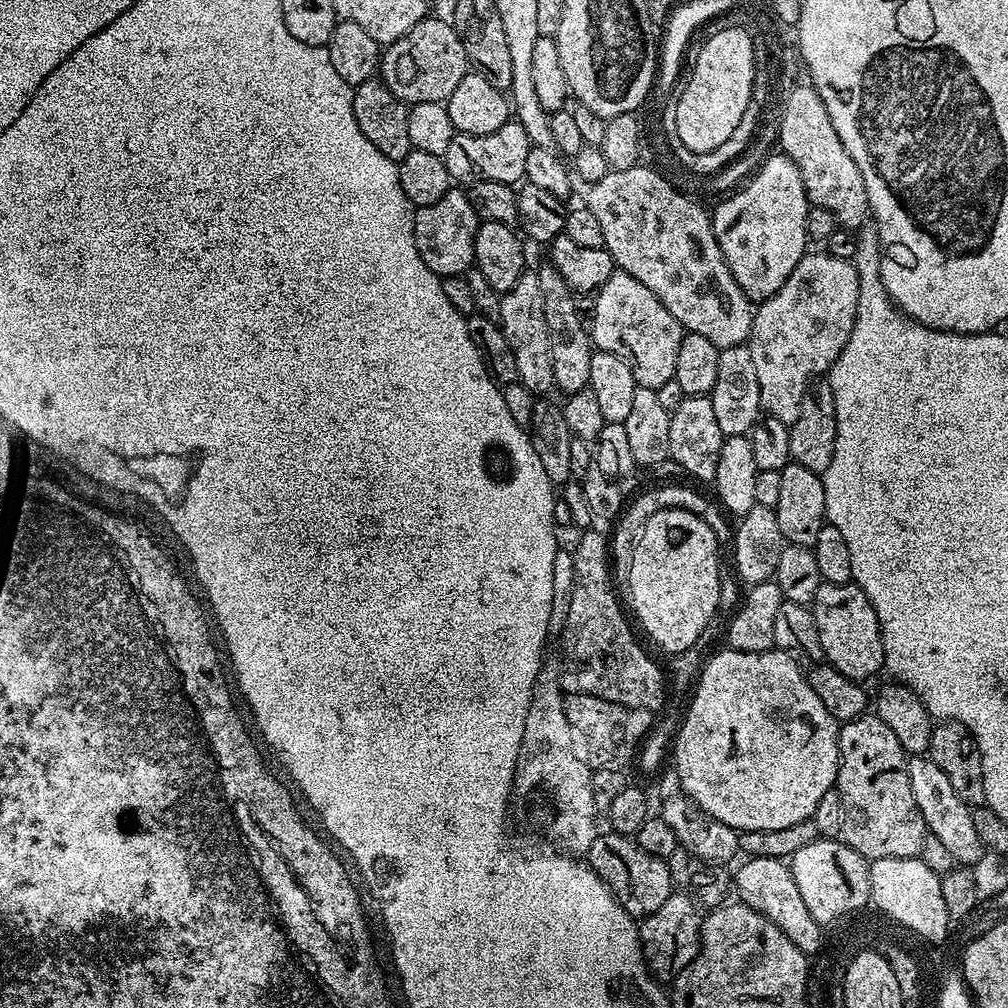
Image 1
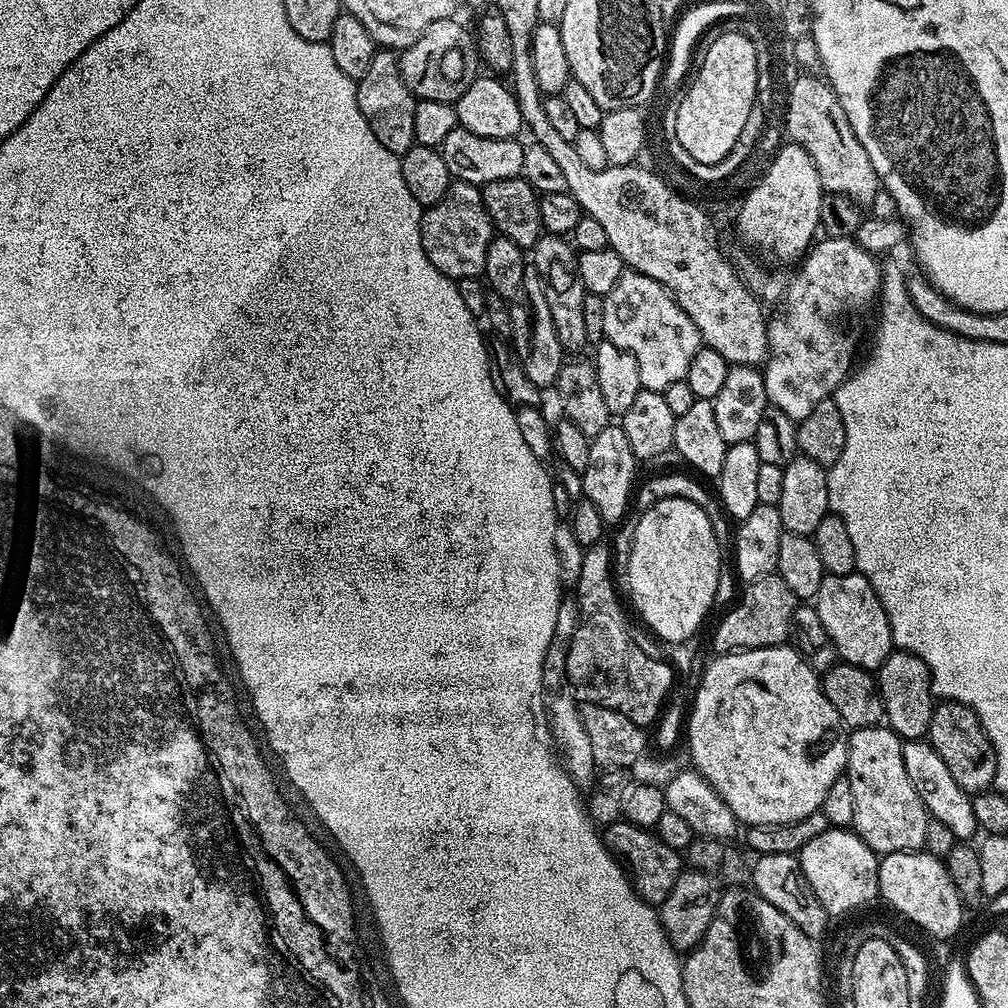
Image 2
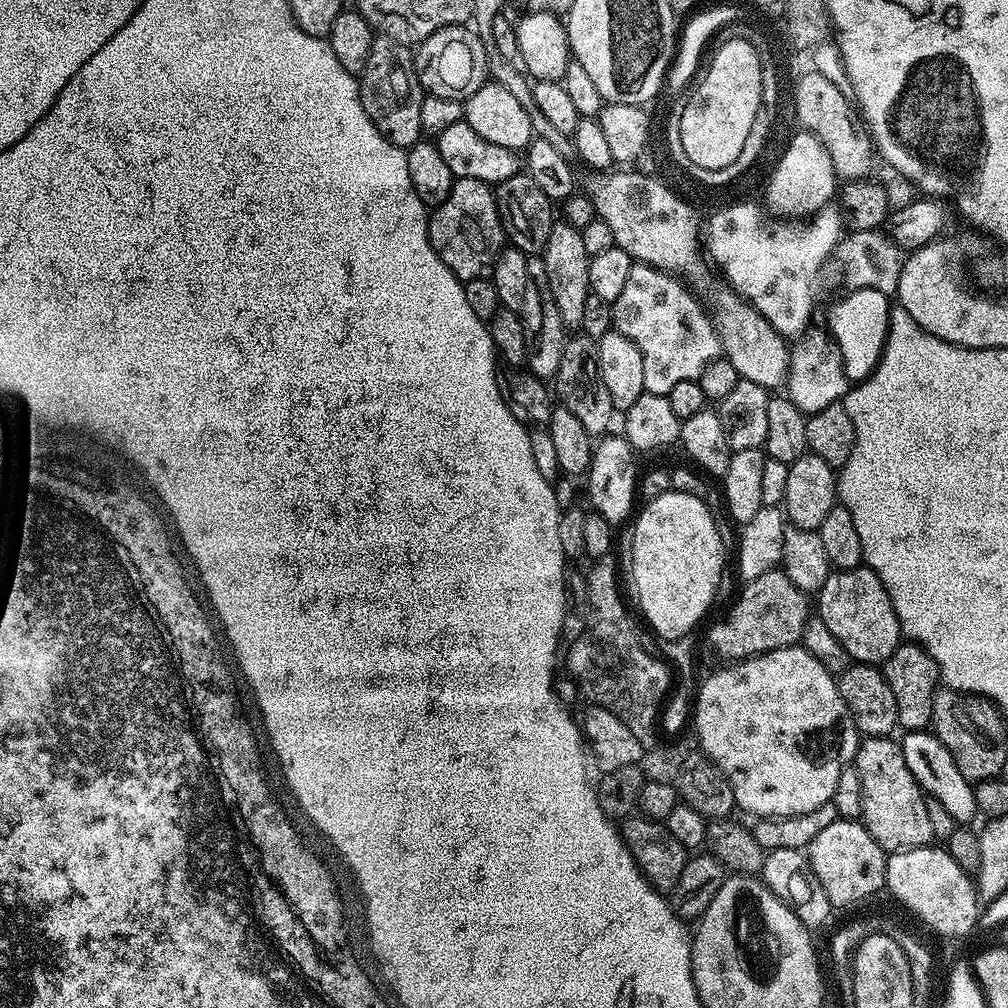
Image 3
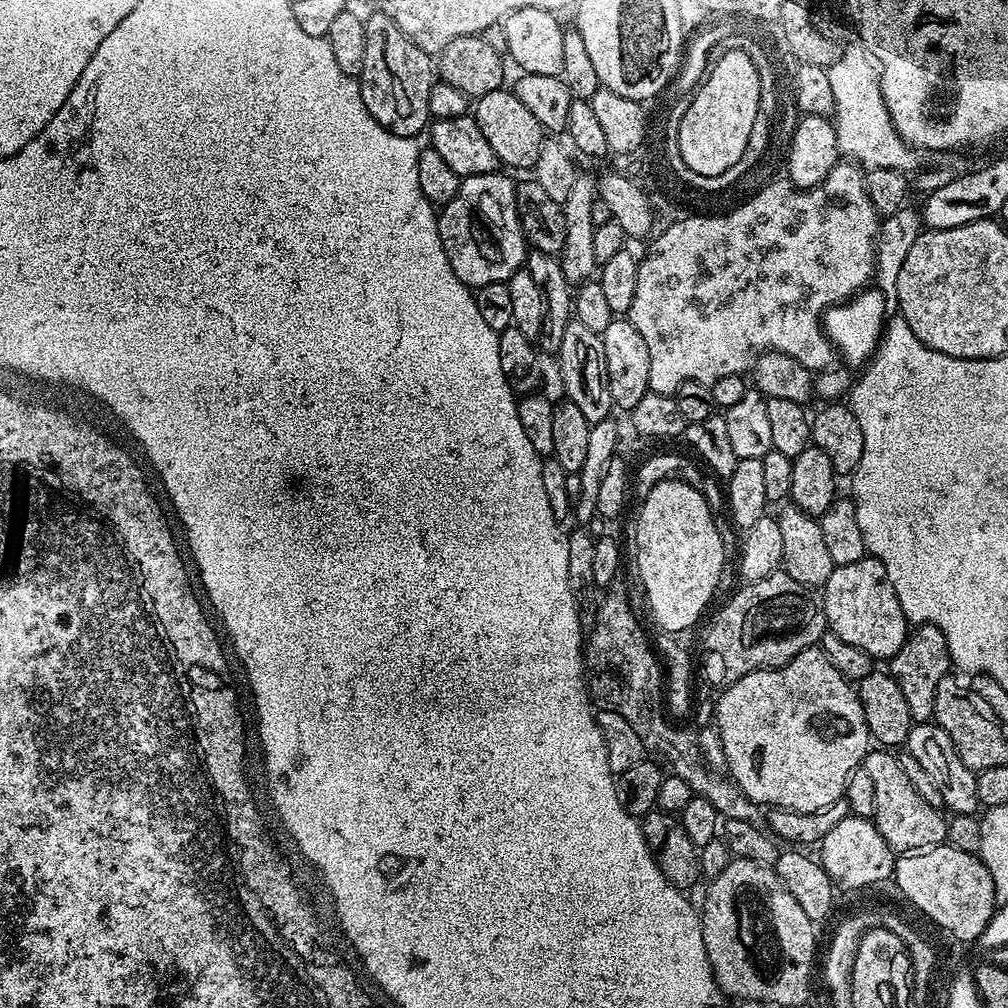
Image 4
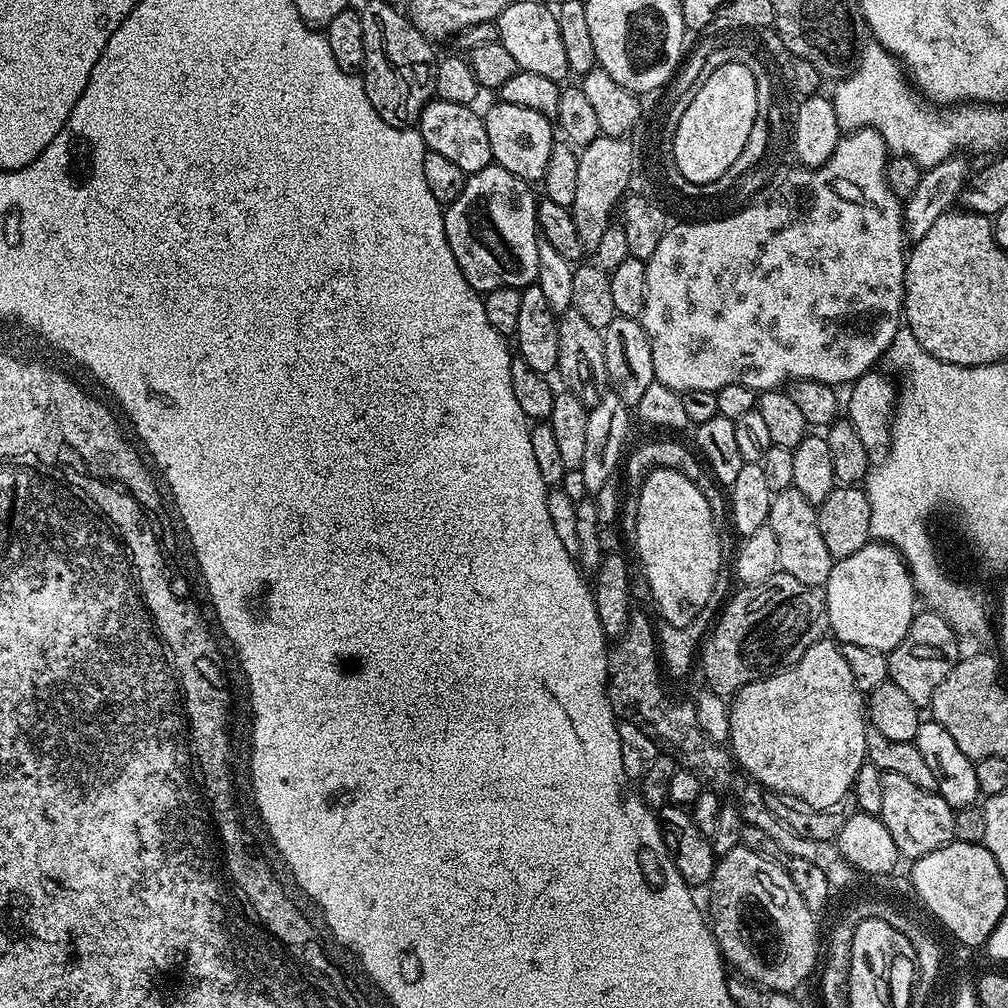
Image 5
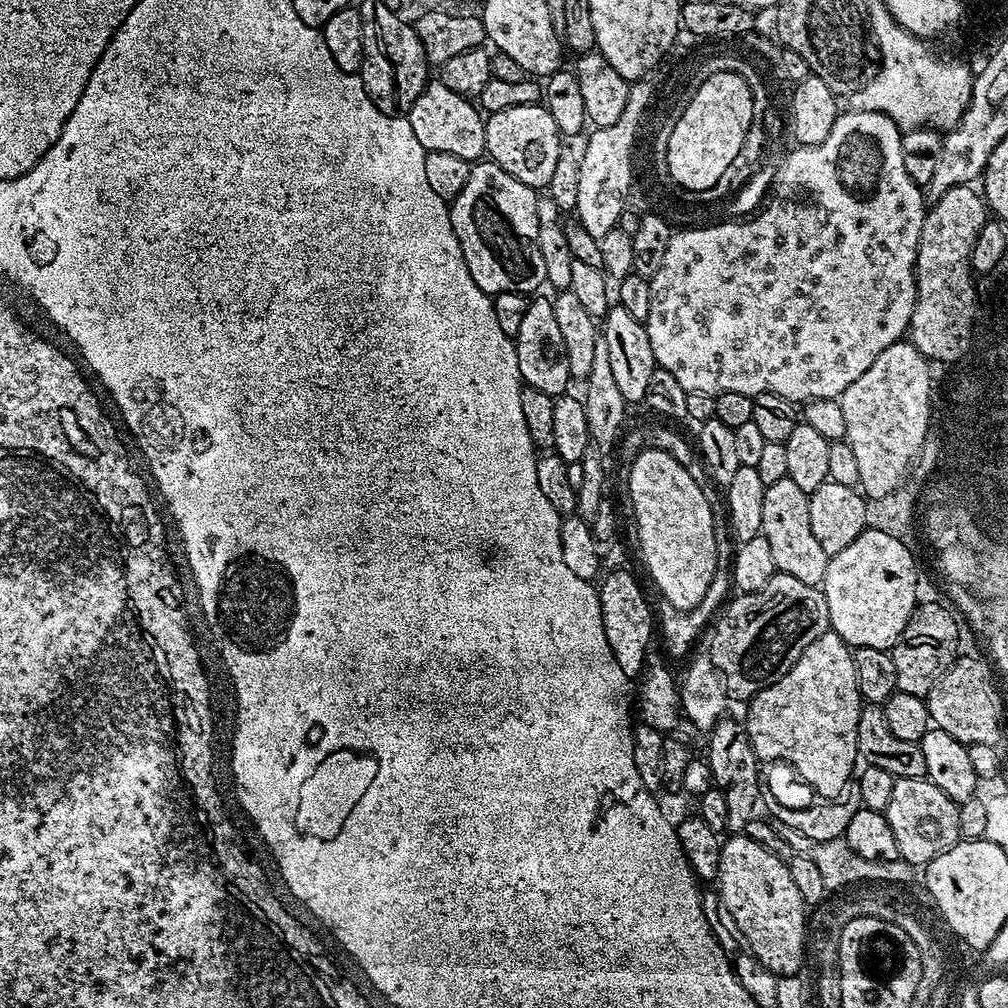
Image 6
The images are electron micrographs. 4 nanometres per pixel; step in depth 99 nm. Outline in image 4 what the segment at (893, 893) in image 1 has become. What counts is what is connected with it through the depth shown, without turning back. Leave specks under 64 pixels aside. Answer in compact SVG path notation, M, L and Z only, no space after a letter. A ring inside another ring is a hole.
M947 842L901 855L894 869L895 880L909 905L924 908L947 928L962 937L973 937L976 941L979 941L998 907L994 882L979 855L958 850Z

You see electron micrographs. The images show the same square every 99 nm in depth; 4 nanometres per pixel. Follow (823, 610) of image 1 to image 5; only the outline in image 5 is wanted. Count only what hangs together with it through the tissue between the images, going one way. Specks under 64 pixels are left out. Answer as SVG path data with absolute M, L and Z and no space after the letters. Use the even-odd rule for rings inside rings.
M869 542L862 550L850 554L850 558L835 561L822 595L828 605L831 635L840 644L870 646L870 650L886 653L906 638L918 608L916 589L912 587L904 557L892 545L879 542Z

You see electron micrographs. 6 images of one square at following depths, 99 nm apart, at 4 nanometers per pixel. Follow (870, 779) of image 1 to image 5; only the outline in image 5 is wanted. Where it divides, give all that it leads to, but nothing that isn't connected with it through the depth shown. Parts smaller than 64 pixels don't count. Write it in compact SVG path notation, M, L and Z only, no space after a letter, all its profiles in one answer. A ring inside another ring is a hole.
M884 773L882 778L882 810L880 821L890 830L894 846L898 846L901 857L915 858L925 856L942 846L952 843L954 839L954 818L956 813L941 798L940 793L927 792L922 786L902 778L902 774Z

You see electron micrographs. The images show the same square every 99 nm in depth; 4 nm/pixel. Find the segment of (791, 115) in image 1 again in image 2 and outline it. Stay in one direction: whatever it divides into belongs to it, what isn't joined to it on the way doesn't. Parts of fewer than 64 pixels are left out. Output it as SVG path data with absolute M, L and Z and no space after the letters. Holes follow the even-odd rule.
M800 74L790 90L790 98L794 102L794 123L786 129L787 139L793 144L801 144L806 154L810 154L825 193L845 196L861 206L872 204L876 195L882 192L878 174L874 166L870 166L870 158L866 158L862 142L858 142L854 130L850 130L842 102L838 102L827 79L817 76Z

